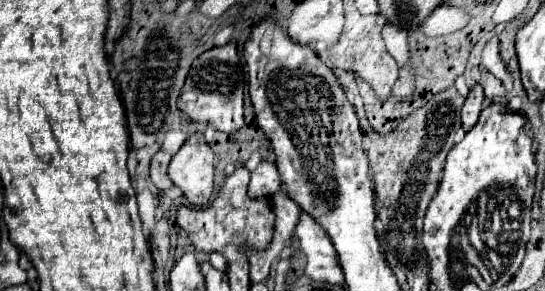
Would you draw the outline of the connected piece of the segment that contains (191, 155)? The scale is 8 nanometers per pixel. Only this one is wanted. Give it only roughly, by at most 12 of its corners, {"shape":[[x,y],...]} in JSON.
{"shape":[[194,132],[168,174],[194,206],[208,204],[214,152]]}

